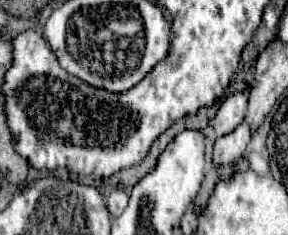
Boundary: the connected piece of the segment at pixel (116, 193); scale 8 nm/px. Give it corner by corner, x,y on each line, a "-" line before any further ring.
113,188
111,190
111,194
107,196
107,208
109,208
111,218
117,218
117,216
123,214
123,210
127,206
127,200
129,200
129,196
123,188

